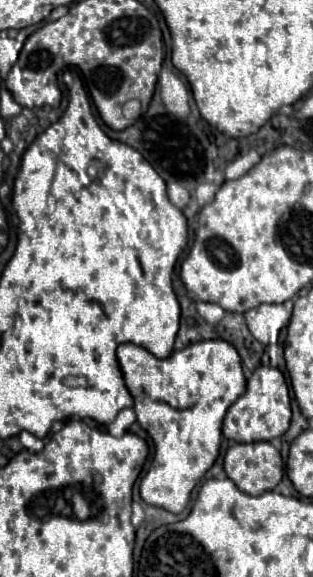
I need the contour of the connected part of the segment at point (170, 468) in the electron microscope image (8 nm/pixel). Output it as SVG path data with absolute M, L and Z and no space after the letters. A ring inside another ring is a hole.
M224 339L192 343L182 351L174 351L166 359L158 359L134 343L122 343L116 355L126 387L134 397L133 409L138 423L148 431L156 445L154 461L140 483L140 495L150 505L162 507L170 513L182 513L190 501L192 489L218 457L222 441L222 417L226 415L226 409L246 389L240 355L234 345ZM168 361L172 361L176 369L184 369L184 373L192 369L192 373L200 377L200 393L196 393L196 405L192 405L192 409L172 409L168 403L148 401L148 397L144 397L144 377L152 377L152 373L168 373Z

